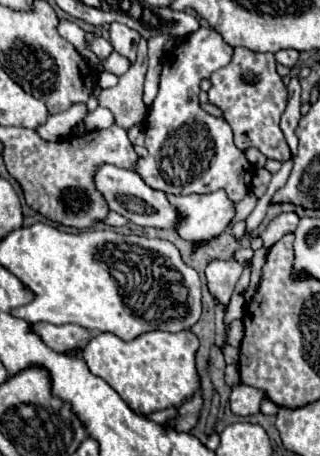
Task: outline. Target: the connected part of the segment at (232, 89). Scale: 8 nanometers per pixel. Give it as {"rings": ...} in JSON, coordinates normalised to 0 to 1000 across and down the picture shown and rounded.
{"rings":[[[734,105],[716,145],[678,154],[653,175],[653,224],[697,246],[697,259],[728,281],[734,320],[747,329],[803,325],[822,342],[872,355],[909,346],[884,289],[872,285],[872,259],[897,228],[897,193],[859,154],[847,114],[809,118],[772,105]]]}

